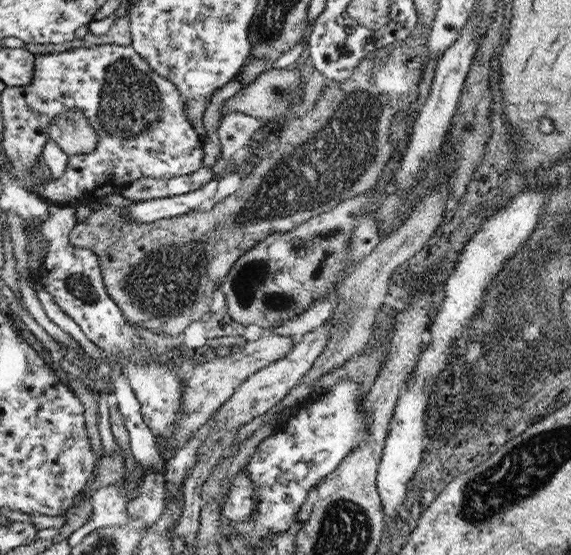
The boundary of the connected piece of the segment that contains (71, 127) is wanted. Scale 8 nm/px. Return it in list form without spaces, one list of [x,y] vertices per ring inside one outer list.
[[[76,109],[64,111],[50,122],[49,138],[55,140],[68,156],[91,153],[99,141],[91,122]]]

